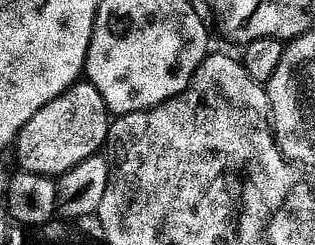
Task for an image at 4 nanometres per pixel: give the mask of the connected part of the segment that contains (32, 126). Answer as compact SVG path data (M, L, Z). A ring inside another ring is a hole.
M95 89L71 92L72 103L57 101L46 105L24 126L18 136L18 148L24 154L24 167L38 169L39 174L59 177L97 154L99 143L110 139L110 115Z

